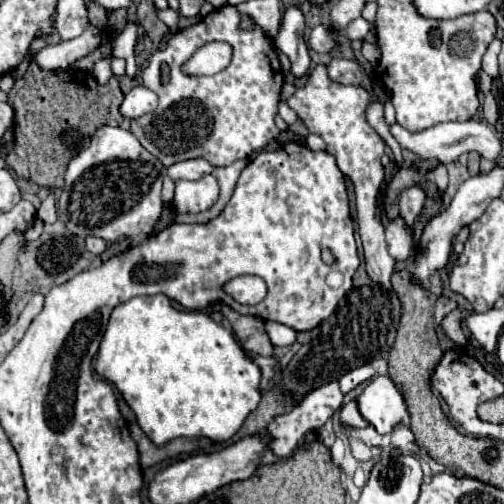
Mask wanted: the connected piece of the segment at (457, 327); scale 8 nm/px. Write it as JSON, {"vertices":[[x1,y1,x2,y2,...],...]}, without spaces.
{"vertices":[[459,309,452,310,448,316,444,316,442,320,442,330,446,332,446,336,456,342,458,346,464,346,466,344,466,336,462,332,462,312]]}

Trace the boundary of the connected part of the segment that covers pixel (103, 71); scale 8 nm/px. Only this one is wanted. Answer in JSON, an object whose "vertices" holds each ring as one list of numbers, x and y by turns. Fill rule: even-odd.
{"vertices":[[104,56,100,58,96,64,94,64,94,76,100,84,106,84,106,80,112,76,112,70,110,70,110,62,112,62,112,56]]}

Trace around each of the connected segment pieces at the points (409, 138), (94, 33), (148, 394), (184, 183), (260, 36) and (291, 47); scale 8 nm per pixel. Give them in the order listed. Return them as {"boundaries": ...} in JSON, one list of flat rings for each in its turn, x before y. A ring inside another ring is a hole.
{"boundaries":[[[473,119,466,120,466,122,440,122,440,124,434,124,432,128,424,128,418,132,408,132,400,124,392,124,390,132,402,148,414,152,422,160,436,160,440,164,450,164,466,152,478,152,480,156,484,156,488,160,496,160,502,152,500,140,494,134,485,132,485,126,482,122]],[[90,24,80,38,74,38,68,42,58,42,58,44,48,44,46,48,42,48,34,56,34,62,46,72,66,70,70,64,84,58,98,46,100,46,100,30]],[[164,294,150,298,138,296,114,308,94,370,120,390,128,406,134,410,138,426,158,446,180,436,204,436,214,442,230,440,260,402,260,368,246,356,236,342,234,332,216,324,202,312,174,308]],[[204,176,196,182,190,180,178,180,176,182,176,194,174,194,174,210,176,214,196,214,208,210,218,196,218,184,214,176]],[[234,6,216,8,194,26,174,34,164,50,156,50,150,56,142,72,143,85,157,94,159,104,152,114,132,120,130,130,166,168,192,158,206,158,214,168,224,168,240,158,252,156,278,138,274,118,278,114,284,74,272,42,258,26,250,32,240,30,240,18,242,14],[212,40,224,40,234,48,232,64,224,72,202,78,188,78,176,72,192,52],[162,62,170,66,170,82,164,85,160,80]],[[290,6,282,18,282,26,278,36,274,38,274,46,280,48,292,62,292,76,302,78,310,68,309,48,304,42,304,16,296,6]]]}

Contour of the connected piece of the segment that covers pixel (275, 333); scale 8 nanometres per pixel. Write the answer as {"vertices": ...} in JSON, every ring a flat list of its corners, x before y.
{"vertices":[[266,321,265,329,274,346,290,346,296,340,296,332,284,324,275,321]]}

